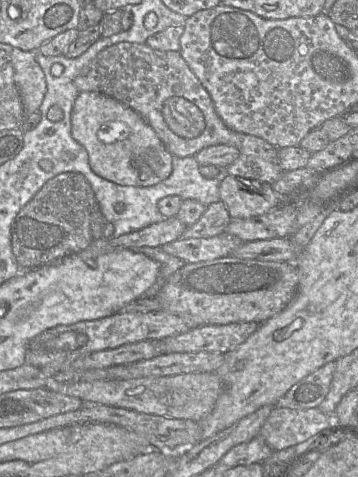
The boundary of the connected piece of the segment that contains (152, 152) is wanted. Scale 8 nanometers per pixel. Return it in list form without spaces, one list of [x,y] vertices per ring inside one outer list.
[[[79,92],[71,114],[71,135],[87,151],[89,165],[98,176],[122,186],[148,187],[167,179],[173,155],[150,125],[134,110],[99,92]]]

